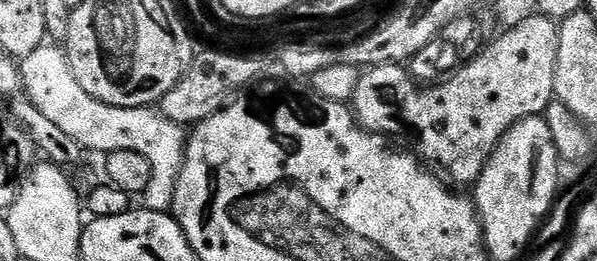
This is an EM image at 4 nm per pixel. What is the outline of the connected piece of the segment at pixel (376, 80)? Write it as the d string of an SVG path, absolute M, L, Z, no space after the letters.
M536 16L523 18L498 41L490 40L473 60L465 62L460 69L444 79L430 84L433 85L430 89L420 89L417 86L420 84L414 80L408 68L401 65L375 65L364 70L351 102L354 117L368 133L376 133L386 139L398 137L401 141L410 141L413 144L412 152L422 162L430 166L438 165L433 167L440 170L454 186L476 186L489 156L495 151L505 132L523 119L542 116L550 101L554 100L553 80L559 25L552 17Z

